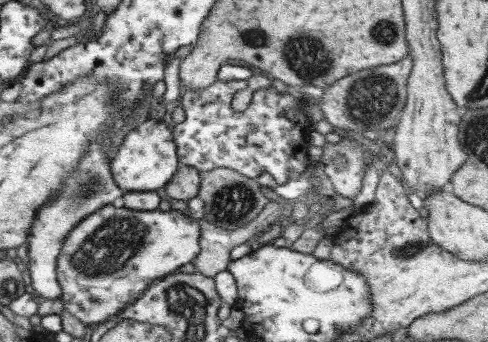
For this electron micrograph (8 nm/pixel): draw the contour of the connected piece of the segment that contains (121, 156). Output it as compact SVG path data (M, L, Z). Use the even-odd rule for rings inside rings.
M147 119L129 131L111 161L112 174L126 193L166 189L181 166L174 131L160 119Z

